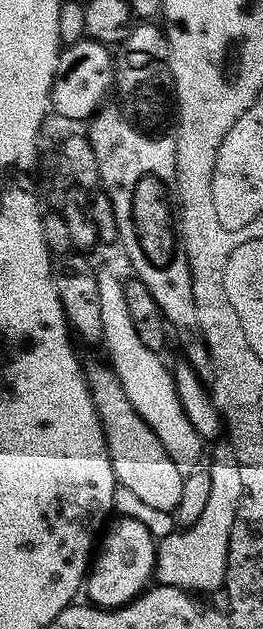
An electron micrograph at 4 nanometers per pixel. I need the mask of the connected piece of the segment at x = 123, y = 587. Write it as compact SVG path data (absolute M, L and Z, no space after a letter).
M134 517L113 521L109 522L108 528L101 534L100 544L93 554L84 582L84 593L90 596L87 597L89 604L97 605L99 609L120 609L141 597L151 584L158 563L156 540L144 522Z

